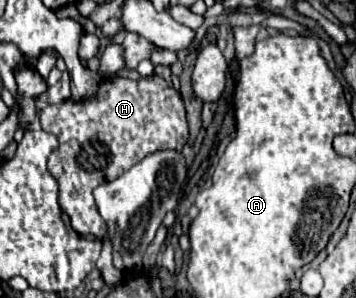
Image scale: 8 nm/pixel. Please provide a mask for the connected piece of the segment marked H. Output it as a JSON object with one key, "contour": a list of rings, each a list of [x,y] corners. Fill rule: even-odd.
{"contour":[[[125,77],[103,79],[97,95],[77,101],[47,105],[39,111],[43,131],[59,139],[59,147],[49,155],[49,171],[59,183],[59,205],[69,215],[71,227],[79,235],[105,237],[105,223],[97,213],[91,191],[105,181],[113,181],[131,165],[159,149],[175,149],[181,153],[187,143],[185,105],[177,89],[163,77],[131,81]]]}

